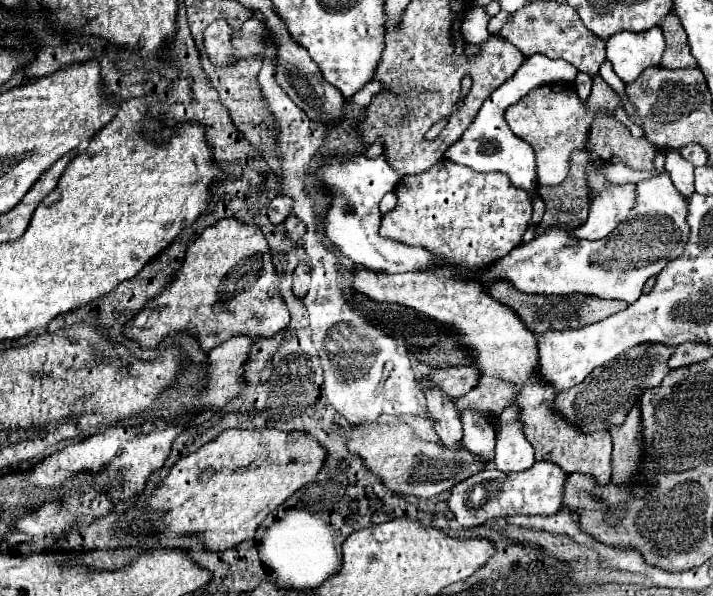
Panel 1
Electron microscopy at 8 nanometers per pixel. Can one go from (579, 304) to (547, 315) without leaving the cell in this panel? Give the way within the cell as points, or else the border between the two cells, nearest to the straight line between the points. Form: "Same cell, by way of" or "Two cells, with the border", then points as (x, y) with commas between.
Same cell, by way of (563, 309)

